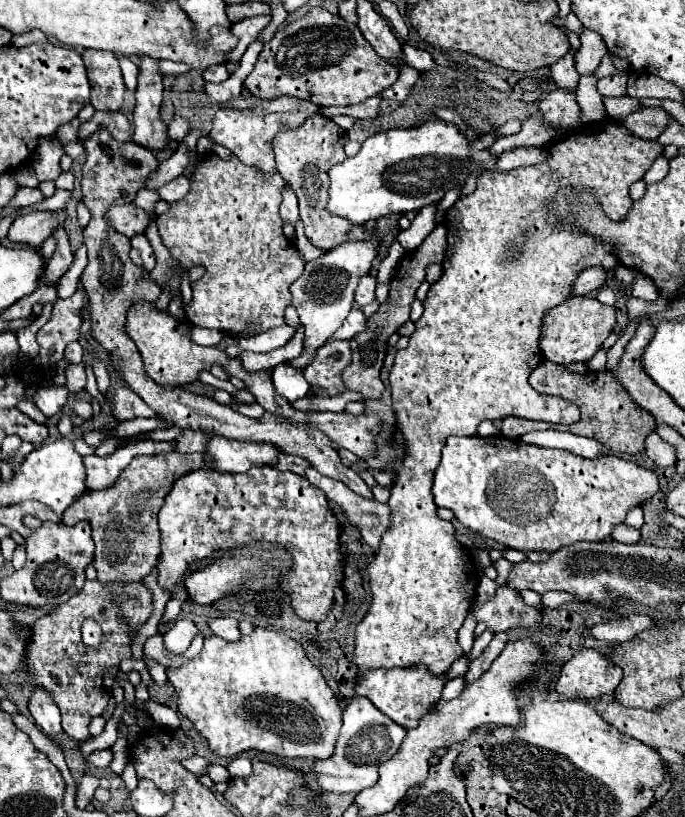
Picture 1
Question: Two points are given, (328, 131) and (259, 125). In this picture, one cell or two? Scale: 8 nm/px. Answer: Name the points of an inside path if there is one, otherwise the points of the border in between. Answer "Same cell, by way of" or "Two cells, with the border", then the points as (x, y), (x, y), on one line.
Two cells, with the border (278, 173), (273, 146), (275, 136), (283, 128), (298, 128), (303, 125), (307, 118), (320, 113)

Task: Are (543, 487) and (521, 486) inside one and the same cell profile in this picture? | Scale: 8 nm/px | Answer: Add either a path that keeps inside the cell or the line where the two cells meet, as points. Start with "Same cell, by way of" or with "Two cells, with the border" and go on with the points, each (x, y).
Same cell, by way of (532, 487)

